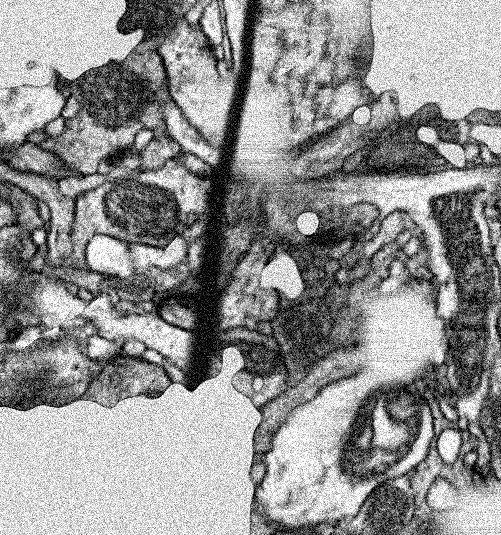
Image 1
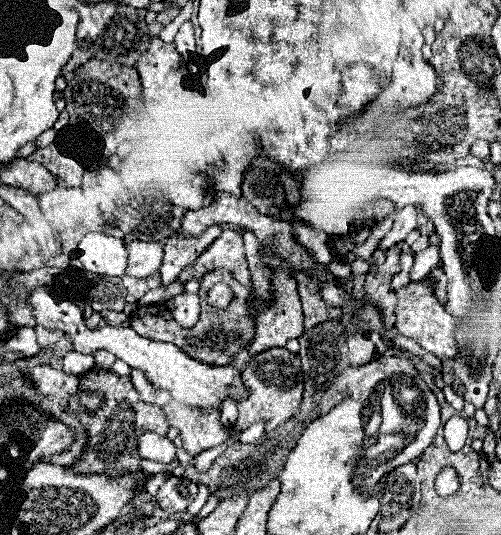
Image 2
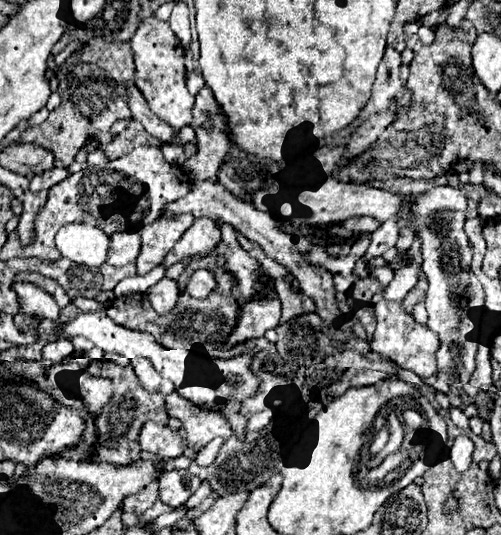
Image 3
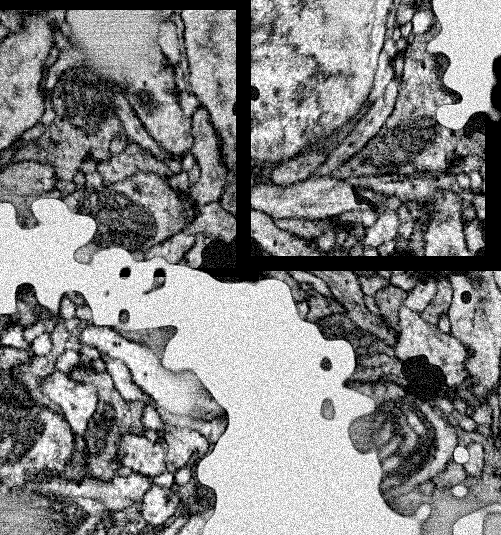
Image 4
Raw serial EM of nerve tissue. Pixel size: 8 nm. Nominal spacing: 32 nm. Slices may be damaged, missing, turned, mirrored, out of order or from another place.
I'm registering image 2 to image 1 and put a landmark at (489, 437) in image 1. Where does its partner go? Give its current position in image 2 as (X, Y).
(494, 425)

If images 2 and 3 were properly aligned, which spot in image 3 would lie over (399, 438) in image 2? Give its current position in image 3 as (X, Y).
(405, 459)

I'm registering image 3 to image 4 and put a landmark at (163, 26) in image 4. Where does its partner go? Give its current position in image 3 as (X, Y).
(176, 8)

